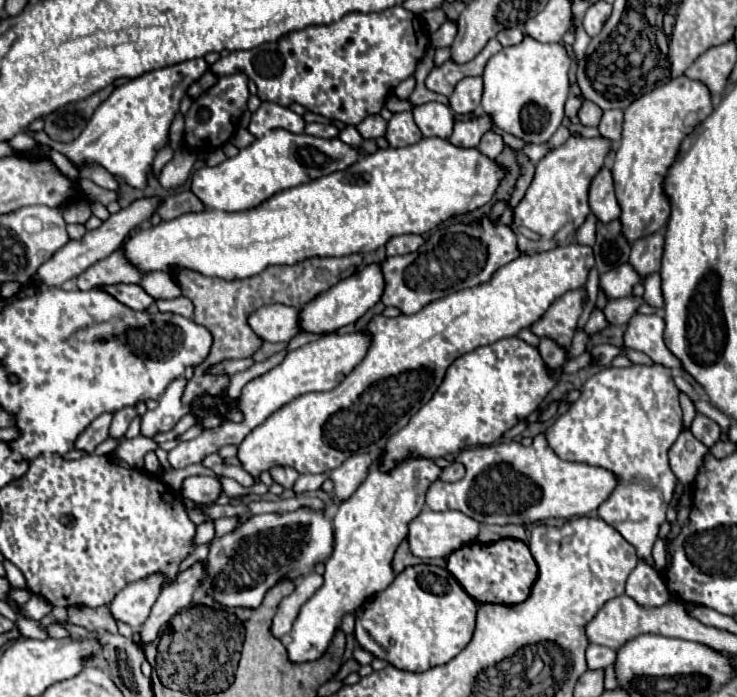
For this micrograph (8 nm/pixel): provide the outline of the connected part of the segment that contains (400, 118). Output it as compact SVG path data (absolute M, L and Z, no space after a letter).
M408 111L394 113L392 119L388 121L386 139L388 139L390 147L406 147L406 145L418 143L422 139L422 133L420 133L418 125L414 123L412 113L408 113Z

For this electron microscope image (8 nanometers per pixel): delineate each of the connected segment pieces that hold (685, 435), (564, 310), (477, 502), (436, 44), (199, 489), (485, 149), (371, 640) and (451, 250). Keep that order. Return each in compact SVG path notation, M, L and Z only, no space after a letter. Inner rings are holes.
M682 427L682 433L678 435L678 439L674 441L668 459L670 459L670 467L674 471L674 475L678 477L680 483L684 485L692 485L694 475L698 473L700 465L702 465L702 457L708 453L708 447L704 447L690 429Z
M586 289L564 293L550 305L546 315L530 329L538 337L552 337L560 345L570 347L570 341L576 331L576 321L584 309L584 301L586 301Z
M538 433L530 447L506 441L500 445L466 449L456 459L464 463L466 475L456 483L434 481L426 493L426 505L434 511L458 509L480 523L526 525L550 517L582 517L594 513L618 487L618 477L608 469L560 461L554 449L550 449L544 433Z
M444 23L436 33L430 37L431 45L434 49L451 46L456 36L456 25L454 23Z
M196 475L196 477L186 477L182 481L182 495L194 503L208 503L214 501L222 489L220 481L210 475Z
M494 131L484 133L484 137L482 137L480 145L478 145L478 149L480 149L484 155L488 155L490 159L496 159L496 157L502 153L504 147L506 147L504 139L502 139L498 133L494 133Z
M434 565L406 567L376 597L356 613L358 645L396 669L426 671L454 659L472 639L476 601L460 587L448 569Z
M496 203L490 215L486 215L480 223L452 223L440 227L426 239L426 243L418 251L400 257L386 257L380 263L386 283L382 303L398 307L406 315L412 315L434 299L488 281L496 269L520 255L516 247L516 235L512 233L512 229L508 225L496 227L492 223L492 219L498 217L506 207L506 203Z

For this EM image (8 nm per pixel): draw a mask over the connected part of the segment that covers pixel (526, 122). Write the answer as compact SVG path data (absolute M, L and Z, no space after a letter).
M530 35L518 45L504 47L496 53L484 69L484 95L482 109L488 113L496 127L530 143L548 141L564 119L564 103L568 99L570 83L570 55L564 43L540 43Z

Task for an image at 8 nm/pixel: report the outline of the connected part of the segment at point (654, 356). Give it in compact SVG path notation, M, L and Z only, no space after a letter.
M634 315L628 321L624 345L636 351L644 351L652 361L658 361L668 369L678 369L690 385L698 385L694 377L682 369L678 357L674 357L674 353L670 353L670 349L664 345L664 321L660 315Z

